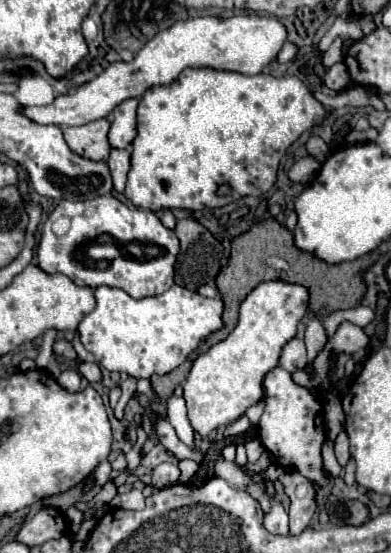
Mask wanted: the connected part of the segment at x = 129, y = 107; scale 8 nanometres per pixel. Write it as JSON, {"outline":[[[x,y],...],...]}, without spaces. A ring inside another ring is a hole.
{"outline":[[[127,99],[121,105],[113,109],[109,115],[111,129],[109,129],[109,141],[115,149],[127,149],[131,141],[135,139],[135,109],[139,99]]]}

